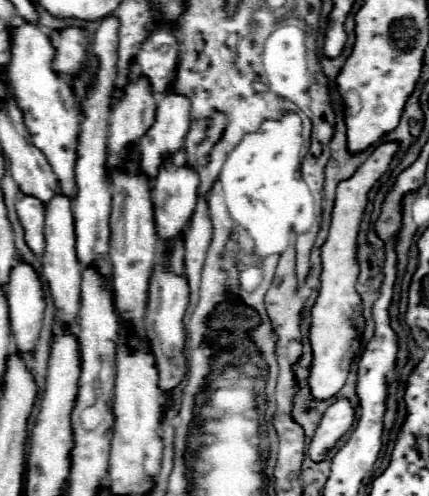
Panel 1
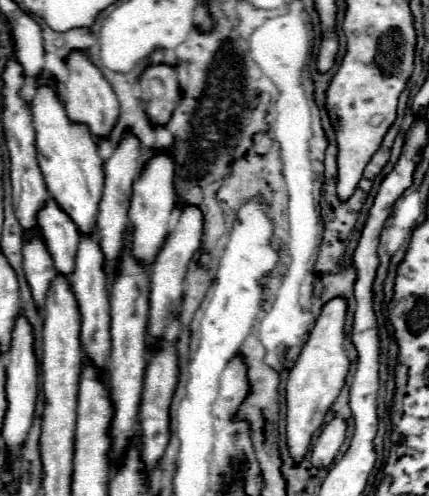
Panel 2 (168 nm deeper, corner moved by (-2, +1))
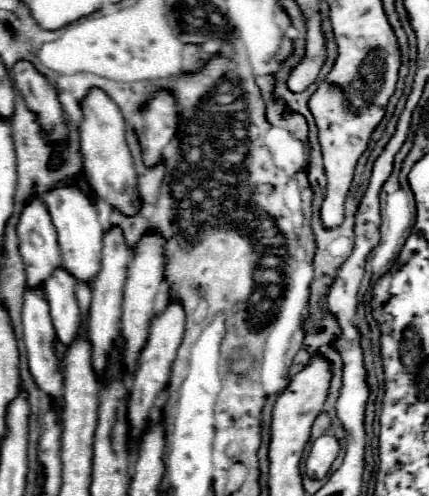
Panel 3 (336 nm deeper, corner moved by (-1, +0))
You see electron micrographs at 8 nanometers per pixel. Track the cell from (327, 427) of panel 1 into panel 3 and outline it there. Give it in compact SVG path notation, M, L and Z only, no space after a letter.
M321 435L319 439L315 439L311 445L311 453L307 457L307 463L305 463L307 477L311 477L311 479L327 477L337 453L339 453L339 443L335 437Z

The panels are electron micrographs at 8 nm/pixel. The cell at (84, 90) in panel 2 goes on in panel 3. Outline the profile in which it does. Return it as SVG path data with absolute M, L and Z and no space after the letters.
M91 89L87 99L83 101L83 123L79 131L85 177L93 193L105 199L113 209L121 211L123 215L135 215L141 201L137 195L137 173L129 147L125 143L125 121L115 101L107 97L101 89Z

